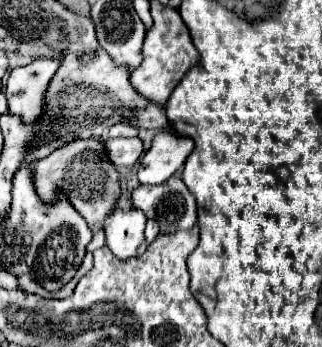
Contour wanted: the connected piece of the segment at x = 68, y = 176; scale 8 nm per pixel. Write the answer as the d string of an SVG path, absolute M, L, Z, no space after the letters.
M98 138L72 140L62 148L54 150L50 156L32 164L32 182L38 198L44 204L54 204L54 194L60 190L66 194L68 202L88 224L102 224L112 212L114 202L120 196L120 182L116 168L106 160L102 152L102 142Z

